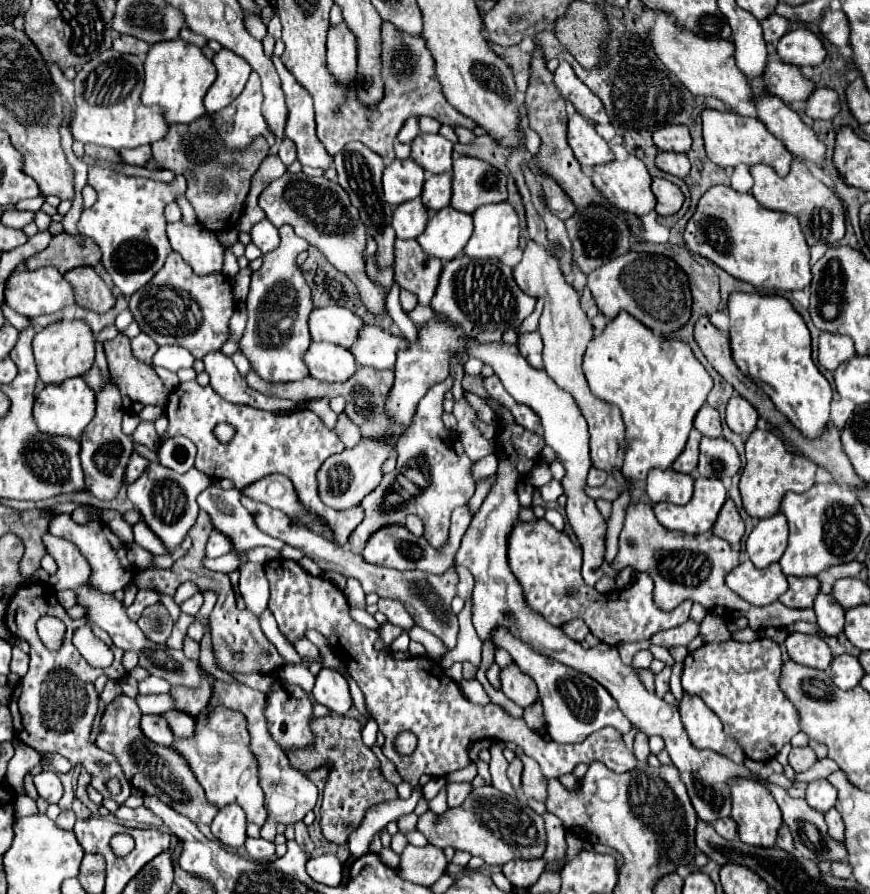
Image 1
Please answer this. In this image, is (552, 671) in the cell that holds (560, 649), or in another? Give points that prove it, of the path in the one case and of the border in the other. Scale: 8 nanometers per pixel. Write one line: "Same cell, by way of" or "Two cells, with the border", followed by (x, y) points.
Two cells, with the border (522, 641), (531, 646), (531, 649), (536, 650), (537, 653), (550, 657), (559, 663), (564, 663), (592, 678)

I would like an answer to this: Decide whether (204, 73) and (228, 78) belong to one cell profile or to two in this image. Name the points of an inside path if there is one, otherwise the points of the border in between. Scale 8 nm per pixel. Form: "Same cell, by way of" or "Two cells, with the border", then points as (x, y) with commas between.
Two cells, with the border (206, 112), (204, 98), (211, 85), (217, 80), (218, 75), (217, 68), (212, 59)

